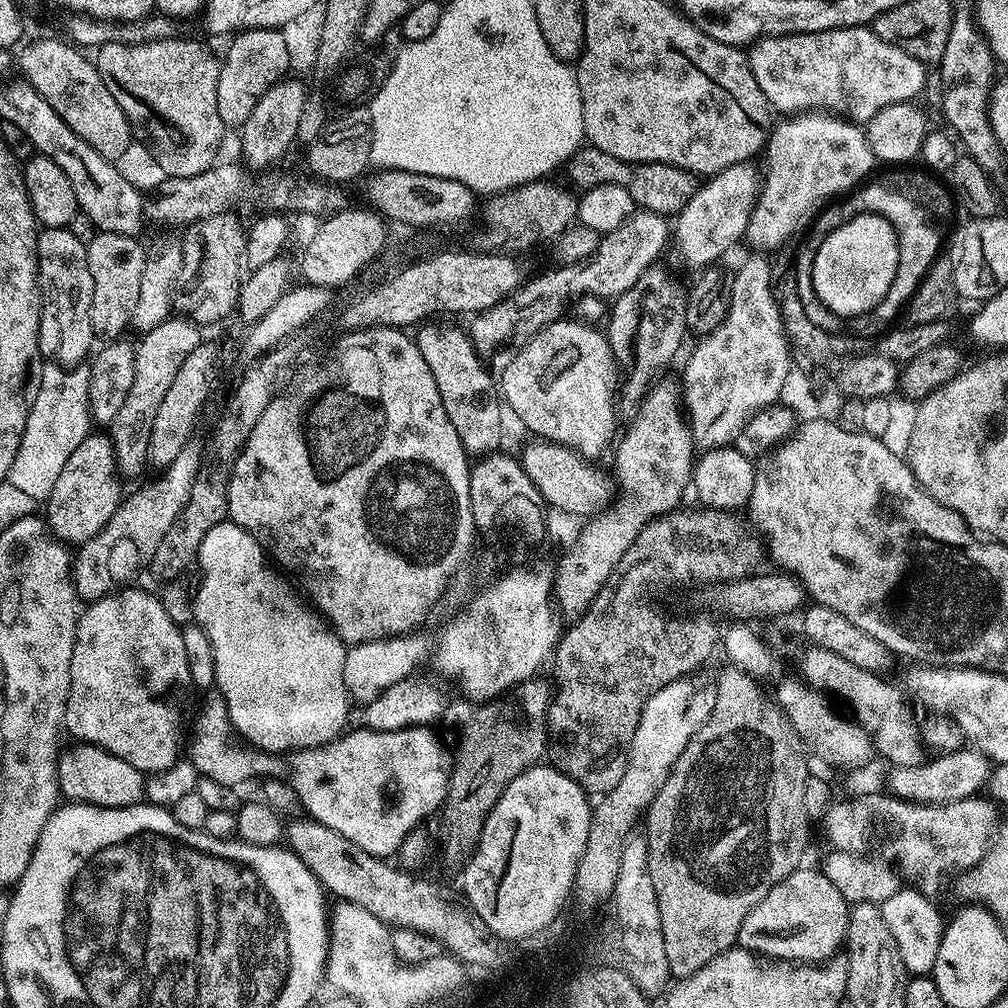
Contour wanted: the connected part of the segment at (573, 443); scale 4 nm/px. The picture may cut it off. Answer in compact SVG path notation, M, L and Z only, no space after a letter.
M561 318L555 320L553 324L547 324L545 328L541 328L535 336L527 337L519 345L520 353L509 362L504 368L504 373L498 376L498 388L502 393L502 400L505 405L512 407L512 412L529 428L533 433L533 437L544 440L551 440L553 444L562 444L565 448L572 449L573 452L580 453L585 458L596 458L599 452L609 451L610 445L613 443L616 432L616 388L618 392L618 380L616 384L616 372L618 373L618 365L616 358L612 353L612 347L608 344L608 337L599 327L591 324L581 323L576 318Z

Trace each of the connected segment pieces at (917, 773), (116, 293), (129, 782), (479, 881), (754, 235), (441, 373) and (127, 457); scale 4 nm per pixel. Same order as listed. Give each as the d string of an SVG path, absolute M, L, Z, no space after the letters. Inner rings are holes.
M965 746L959 752L946 752L943 754L933 755L933 760L928 760L925 764L921 762L909 762L889 767L888 788L887 791L900 800L912 800L916 804L945 804L955 800L967 800L975 797L980 787L985 787L989 779L990 761L987 756Z
M97 231L88 243L88 269L94 278L94 302L90 302L90 322L93 337L115 341L119 332L132 323L134 305L138 303L138 289L142 283L142 270L146 263L141 241L126 234Z
M76 742L73 748L65 747L56 762L56 777L60 783L60 794L65 801L93 804L99 808L135 808L145 799L145 773L139 772L130 762L122 762L122 758L114 758L106 750L93 744Z
M540 767L527 768L506 786L494 810L490 810L490 818L486 818L475 854L462 869L463 899L482 916L494 934L509 942L535 936L548 920L557 922L561 919L560 911L573 895L578 862L586 850L586 838L590 834L594 808L591 803L588 805L589 793L556 768Z
M816 110L785 120L785 124L777 123L769 135L768 172L766 168L760 197L744 231L744 240L756 248L782 247L799 228L807 229L822 209L867 181L873 175L872 164L877 163L859 123Z
M448 324L445 328L434 328L430 325L421 327L414 339L422 358L426 358L426 366L430 366L430 374L434 374L434 382L438 382L442 406L446 406L446 414L469 457L487 456L501 447L500 439L504 436L504 416L500 413L502 400L494 376L484 369L485 363L476 355L463 327Z
M169 318L139 337L140 344L135 345L134 380L126 402L122 402L122 410L118 410L110 425L112 453L121 477L136 476L146 468L154 414L158 414L158 405L166 398L166 389L174 382L174 374L178 374L178 366L182 366L186 354L202 342L199 331L201 329L187 318Z

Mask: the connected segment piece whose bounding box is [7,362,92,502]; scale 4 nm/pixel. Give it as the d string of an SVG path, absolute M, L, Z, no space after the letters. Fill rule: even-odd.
M51 362L41 367L39 388L31 404L30 414L27 415L26 426L23 427L7 479L12 486L37 502L48 498L67 459L89 435L92 419L88 411L88 392L87 369L64 369Z

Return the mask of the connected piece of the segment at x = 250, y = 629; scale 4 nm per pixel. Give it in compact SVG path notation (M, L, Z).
M231 522L214 526L210 530L210 534L206 534L206 538L202 538L198 568L199 564L201 570L204 571L204 577L201 578L200 585L196 584L194 588L195 600L192 604L194 620L202 630L206 630L206 638L210 638L210 646L214 650L214 666L216 667L215 687L220 690L225 698L226 706L229 708L229 718L232 720L233 726L245 740L266 752L289 753L301 748L319 748L320 745L328 744L331 740L337 739L345 731L346 725L344 723L348 720L348 704L350 705L348 687L342 678L342 666L346 662L344 641L332 631L328 621L316 611L315 607L305 603L301 593L299 591L296 593L283 580L285 577L270 563L264 547L246 530L242 530L242 526Z

